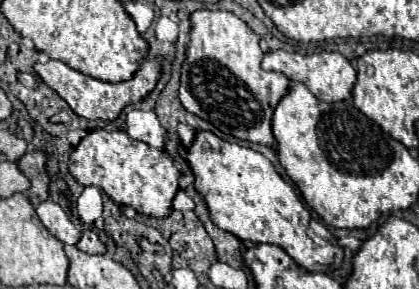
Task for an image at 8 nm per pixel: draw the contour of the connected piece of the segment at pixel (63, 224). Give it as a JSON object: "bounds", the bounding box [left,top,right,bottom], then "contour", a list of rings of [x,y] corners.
{"bounds":[35,201,81,245],"contour":[[[43,201],[35,207],[41,223],[51,231],[51,235],[55,235],[59,241],[67,243],[67,245],[75,245],[81,237],[81,231],[75,229],[75,225],[71,223],[71,219],[67,217],[67,213],[53,201]]]}

